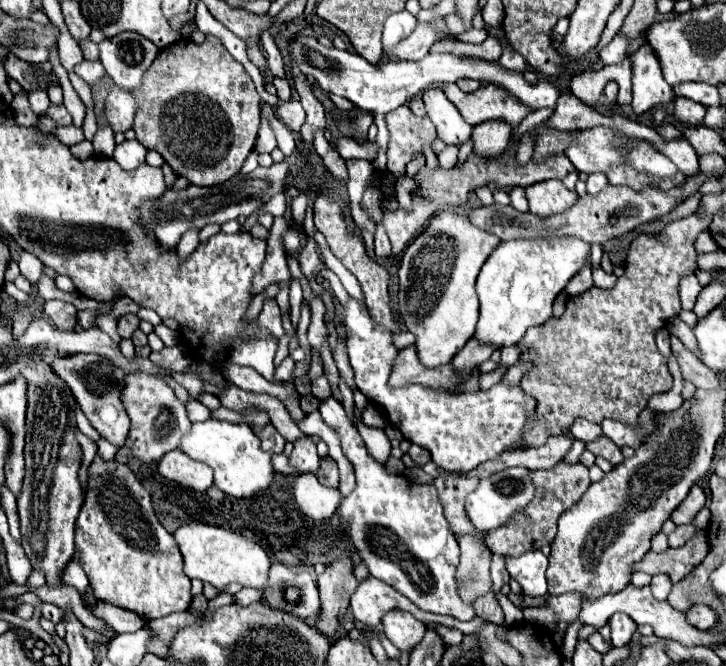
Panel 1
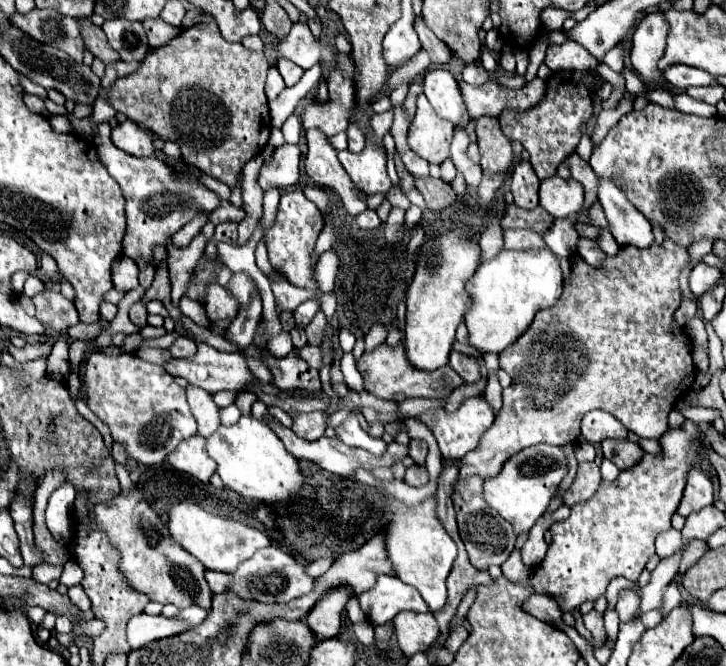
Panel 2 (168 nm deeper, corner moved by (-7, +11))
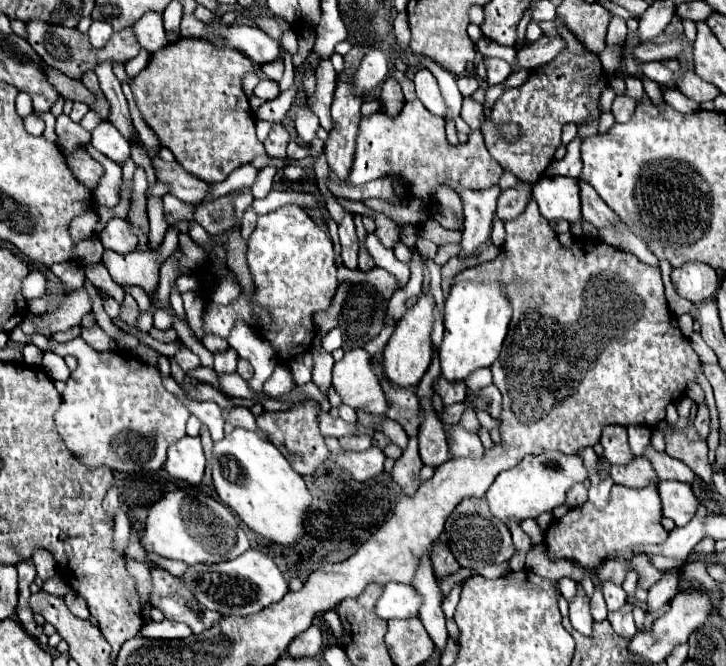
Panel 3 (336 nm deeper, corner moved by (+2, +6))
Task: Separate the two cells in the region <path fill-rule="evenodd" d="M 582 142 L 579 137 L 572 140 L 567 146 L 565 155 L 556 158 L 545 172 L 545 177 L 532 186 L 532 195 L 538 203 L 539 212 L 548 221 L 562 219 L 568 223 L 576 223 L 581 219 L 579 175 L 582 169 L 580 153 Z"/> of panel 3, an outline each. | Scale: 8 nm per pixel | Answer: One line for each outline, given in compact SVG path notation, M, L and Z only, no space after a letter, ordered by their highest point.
M576 137L567 146L565 155L561 158L556 158L551 163L549 169L545 172L545 177L555 178L561 176L579 177L582 162L581 162L581 144L583 140Z
M542 177L532 186L539 212L548 221L562 219L576 223L581 219L579 177Z

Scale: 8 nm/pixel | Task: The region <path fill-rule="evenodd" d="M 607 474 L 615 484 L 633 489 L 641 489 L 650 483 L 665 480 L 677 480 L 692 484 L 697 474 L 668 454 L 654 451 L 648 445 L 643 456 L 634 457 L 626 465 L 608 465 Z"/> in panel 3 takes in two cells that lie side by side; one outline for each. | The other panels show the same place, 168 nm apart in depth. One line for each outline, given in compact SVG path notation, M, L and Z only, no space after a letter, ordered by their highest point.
M648 445L645 448L643 456L652 463L659 481L677 480L685 482L685 484L692 484L697 476L686 464L671 458L668 454L654 451L652 445Z
M645 456L634 457L626 465L608 465L607 474L615 484L633 489L641 489L659 481L655 468Z

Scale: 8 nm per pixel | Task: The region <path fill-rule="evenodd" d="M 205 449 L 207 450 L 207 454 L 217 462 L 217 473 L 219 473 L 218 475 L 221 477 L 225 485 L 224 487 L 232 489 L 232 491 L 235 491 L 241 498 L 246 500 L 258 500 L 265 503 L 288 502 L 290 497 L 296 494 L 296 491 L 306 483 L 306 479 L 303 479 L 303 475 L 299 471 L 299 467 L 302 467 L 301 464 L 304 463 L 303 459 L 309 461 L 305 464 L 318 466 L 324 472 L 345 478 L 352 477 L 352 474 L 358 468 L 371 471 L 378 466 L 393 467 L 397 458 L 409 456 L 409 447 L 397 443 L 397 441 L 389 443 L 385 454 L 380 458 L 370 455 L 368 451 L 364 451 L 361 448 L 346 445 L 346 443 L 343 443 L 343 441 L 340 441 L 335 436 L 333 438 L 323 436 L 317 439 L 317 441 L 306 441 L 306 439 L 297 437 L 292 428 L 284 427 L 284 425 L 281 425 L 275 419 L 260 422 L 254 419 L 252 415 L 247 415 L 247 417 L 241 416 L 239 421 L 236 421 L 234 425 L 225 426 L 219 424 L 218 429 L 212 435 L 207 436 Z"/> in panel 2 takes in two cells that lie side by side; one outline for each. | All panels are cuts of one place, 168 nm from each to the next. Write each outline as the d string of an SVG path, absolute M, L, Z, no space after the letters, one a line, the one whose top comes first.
M252 415L241 416L234 425L219 424L218 429L207 436L205 449L217 462L217 473L224 487L232 489L246 500L288 502L306 483L299 471L301 463L287 452L285 444L269 427L268 421L260 422Z
M269 419L268 424L269 427L275 431L279 439L283 441L285 448L287 448L287 452L291 453L295 459L298 459L299 463L303 464L303 459L305 459L305 461L309 461L305 464L318 466L318 468L321 468L324 472L329 472L342 478L352 477L352 474L354 474L358 468L371 471L378 466L393 467L397 458L409 456L409 447L407 445L397 443L397 441L389 443L385 454L383 454L380 458L377 458L361 448L346 445L346 443L343 443L343 441L340 441L339 438L335 436L333 438L323 436L320 439L317 439L317 441L306 441L306 439L297 437L292 428L289 429L284 427L284 425L281 425L275 419Z

